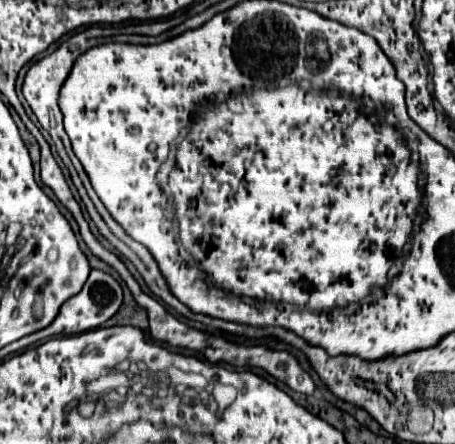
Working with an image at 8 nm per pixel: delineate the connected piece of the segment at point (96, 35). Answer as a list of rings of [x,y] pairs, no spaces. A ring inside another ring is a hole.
[[[90,26],[90,28],[82,30],[82,32],[72,34],[52,54],[48,54],[42,60],[38,60],[36,64],[32,64],[30,70],[28,70],[28,74],[26,74],[26,80],[24,80],[24,86],[22,86],[24,98],[28,100],[32,112],[36,114],[36,118],[40,122],[40,126],[46,132],[54,132],[50,134],[53,142],[56,139],[60,139],[57,132],[62,132],[62,114],[60,114],[60,108],[58,108],[58,90],[60,90],[60,84],[64,84],[64,80],[68,76],[68,70],[72,68],[76,56],[84,54],[88,48],[92,48],[96,44],[102,44],[102,42],[104,42],[102,28],[100,26]]]

